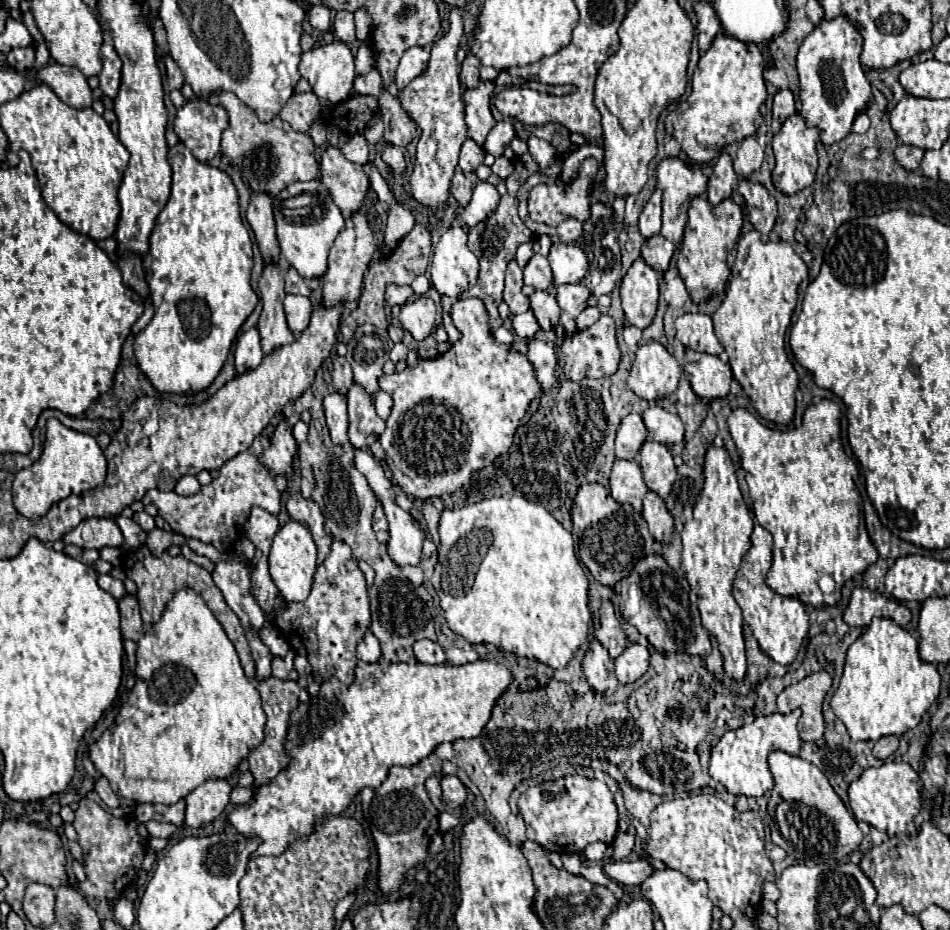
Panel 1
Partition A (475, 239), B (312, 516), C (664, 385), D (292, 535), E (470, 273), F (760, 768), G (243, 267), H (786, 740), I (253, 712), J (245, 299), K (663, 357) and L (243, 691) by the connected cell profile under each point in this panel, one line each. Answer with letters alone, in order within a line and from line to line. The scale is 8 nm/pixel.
A
B
C K
D
E
F H
G J
I L

